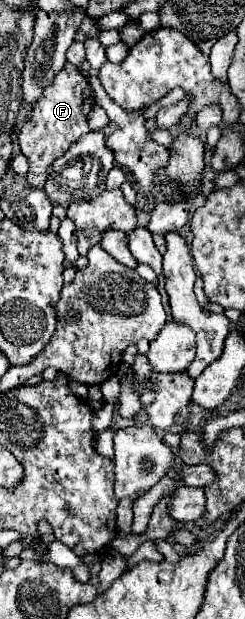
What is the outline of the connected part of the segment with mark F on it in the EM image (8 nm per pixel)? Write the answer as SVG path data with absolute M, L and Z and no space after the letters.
M66 64L64 70L56 74L52 86L48 86L44 94L38 98L38 102L34 104L32 118L22 126L20 136L18 136L20 150L30 162L30 170L26 174L26 180L30 186L42 190L52 162L60 158L64 152L68 152L70 144L76 142L76 138L90 132L86 120L92 110L92 102L94 102L94 92L88 80L80 74L78 68Z

